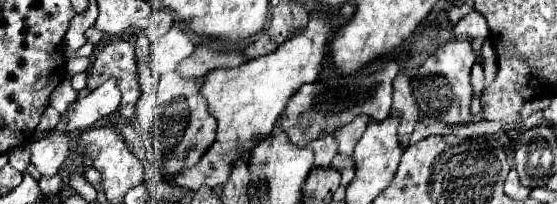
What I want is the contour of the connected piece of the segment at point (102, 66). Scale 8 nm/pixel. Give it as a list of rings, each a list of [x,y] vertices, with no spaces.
[[[117,41],[105,45],[95,53],[95,63],[87,69],[87,89],[97,89],[107,79],[117,79],[119,91],[123,93],[123,101],[117,107],[117,113],[123,119],[131,119],[135,113],[135,103],[139,99],[139,83],[137,83],[137,61],[135,49],[129,41]]]

